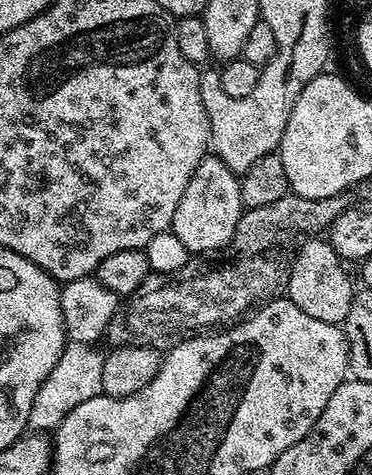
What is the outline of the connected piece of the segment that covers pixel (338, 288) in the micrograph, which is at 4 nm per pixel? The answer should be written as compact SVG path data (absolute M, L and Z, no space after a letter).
M303 239L292 256L290 280L284 285L285 295L309 317L318 318L320 322L345 325L356 291L356 284L350 281L346 268L344 261L332 250L329 239Z

